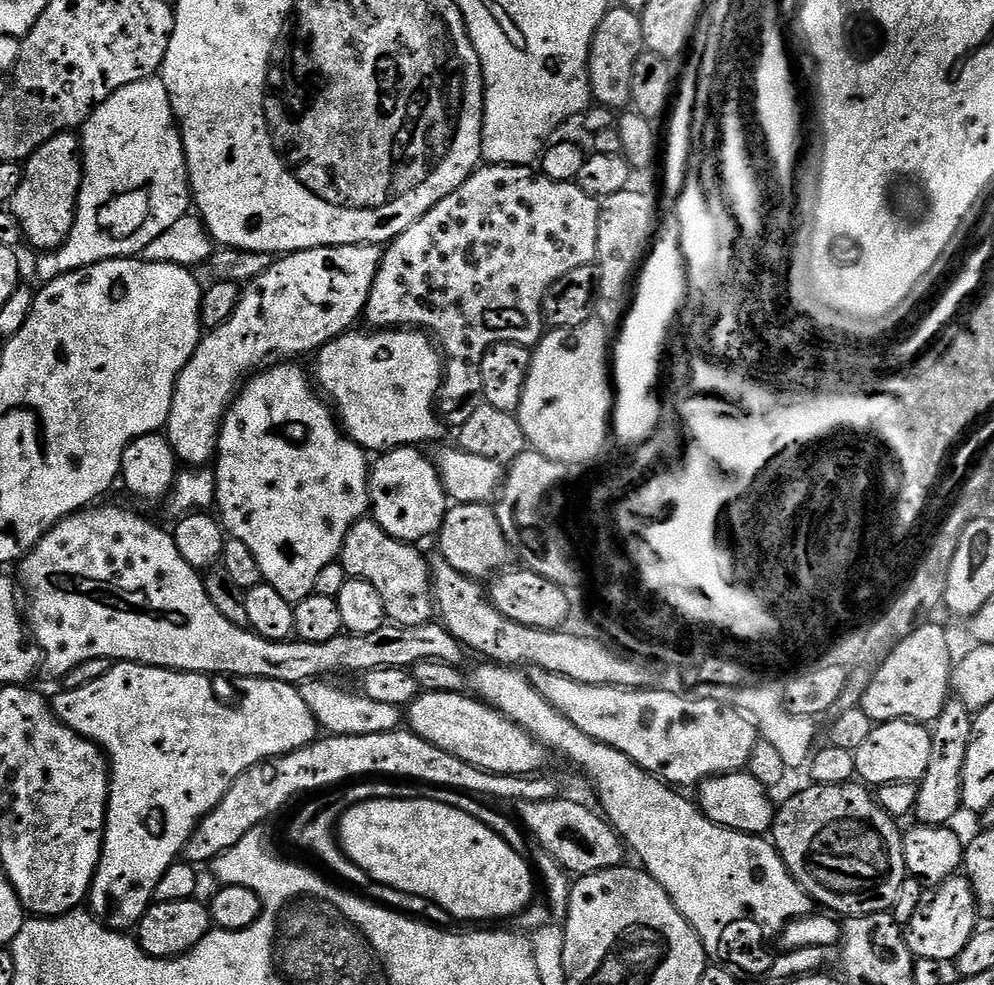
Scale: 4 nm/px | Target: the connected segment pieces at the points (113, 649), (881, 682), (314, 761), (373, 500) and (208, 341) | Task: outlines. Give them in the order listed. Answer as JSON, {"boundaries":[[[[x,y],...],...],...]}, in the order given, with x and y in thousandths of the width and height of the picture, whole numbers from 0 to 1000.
{"boundaries":[[[[90,514],[81,519],[78,519],[73,522],[73,524],[67,524],[65,528],[59,528],[50,539],[45,542],[45,544],[40,547],[38,551],[32,556],[31,560],[24,565],[23,569],[19,570],[18,578],[20,577],[20,585],[18,584],[19,592],[22,594],[23,600],[24,597],[28,600],[28,609],[32,612],[32,629],[30,625],[30,642],[34,647],[37,654],[40,656],[40,661],[42,663],[42,682],[45,682],[48,686],[56,686],[56,688],[62,688],[70,680],[74,680],[74,676],[82,676],[82,672],[91,672],[95,668],[103,668],[104,670],[111,670],[114,672],[128,672],[131,674],[150,674],[156,678],[169,678],[172,682],[203,682],[206,684],[218,684],[217,682],[222,682],[222,687],[225,688],[236,688],[238,686],[259,686],[265,690],[283,690],[289,694],[296,694],[299,696],[305,695],[307,692],[316,690],[319,688],[330,688],[333,682],[359,682],[359,684],[365,684],[376,680],[377,678],[409,678],[414,679],[416,675],[421,672],[429,672],[430,670],[436,670],[437,672],[449,672],[450,674],[457,674],[460,676],[466,675],[467,666],[469,667],[469,659],[446,634],[442,631],[436,631],[434,634],[426,634],[425,636],[403,636],[403,634],[395,634],[393,631],[387,632],[386,637],[376,640],[376,644],[364,644],[363,646],[355,646],[353,644],[343,644],[332,648],[332,652],[308,652],[307,650],[301,648],[291,648],[289,650],[269,650],[263,646],[259,646],[257,642],[251,640],[248,637],[236,634],[231,631],[231,627],[226,627],[222,621],[219,620],[219,615],[215,615],[215,611],[211,611],[211,603],[207,603],[207,595],[205,594],[205,585],[202,584],[198,578],[195,578],[191,575],[191,571],[187,571],[187,566],[183,566],[183,562],[179,562],[179,554],[177,553],[177,545],[172,539],[169,540],[165,536],[160,536],[157,532],[152,532],[145,524],[140,524],[137,520],[128,520],[125,516],[101,516],[102,514]]],[[[930,631],[910,650],[905,650],[891,672],[884,676],[878,691],[866,709],[865,720],[881,735],[896,731],[920,731],[937,736],[956,710],[960,665],[954,655],[954,642],[946,634]]],[[[371,741],[360,745],[359,747],[339,747],[337,745],[327,746],[325,749],[319,749],[307,759],[297,759],[286,768],[274,768],[270,772],[260,774],[252,778],[227,802],[223,814],[215,818],[211,826],[207,826],[197,837],[197,841],[191,847],[183,866],[184,872],[194,879],[212,878],[213,874],[218,873],[223,866],[231,863],[231,859],[239,859],[247,847],[259,844],[265,832],[270,832],[277,826],[281,820],[286,820],[293,814],[297,808],[306,808],[309,804],[322,804],[325,800],[334,800],[337,796],[342,796],[345,792],[349,794],[358,794],[363,790],[378,790],[374,788],[411,788],[414,792],[424,792],[427,796],[436,796],[439,800],[456,800],[459,804],[476,804],[479,808],[496,808],[499,812],[516,812],[519,818],[529,814],[549,814],[558,812],[564,807],[563,796],[555,788],[548,786],[536,786],[533,788],[522,788],[521,786],[497,786],[477,778],[473,774],[465,774],[457,765],[449,765],[441,757],[429,753],[424,747],[419,747],[413,741],[406,743],[377,743]]],[[[407,453],[379,462],[370,485],[373,527],[378,528],[388,542],[409,552],[419,552],[430,544],[438,545],[447,533],[447,524],[453,515],[443,488],[443,478],[423,458],[422,454]]],[[[345,248],[344,250],[336,250],[335,252],[313,252],[307,256],[291,256],[283,259],[281,262],[275,263],[274,268],[267,276],[260,278],[260,282],[249,285],[244,289],[241,306],[235,315],[235,319],[231,319],[231,323],[227,323],[227,327],[223,327],[223,331],[212,334],[202,344],[201,350],[195,355],[195,359],[191,363],[191,368],[187,368],[187,372],[179,380],[177,385],[177,395],[175,396],[175,404],[171,408],[171,420],[167,431],[167,442],[171,453],[175,457],[178,468],[182,472],[188,473],[190,476],[196,477],[214,470],[217,462],[217,450],[221,444],[221,430],[225,427],[225,422],[229,419],[229,413],[233,411],[237,404],[238,398],[241,397],[246,385],[259,376],[265,375],[271,366],[278,368],[283,363],[302,363],[298,361],[306,361],[317,358],[325,349],[331,349],[338,341],[351,336],[355,332],[354,329],[358,324],[366,321],[366,313],[370,310],[370,299],[374,293],[376,282],[382,273],[383,253],[376,248]]]]}

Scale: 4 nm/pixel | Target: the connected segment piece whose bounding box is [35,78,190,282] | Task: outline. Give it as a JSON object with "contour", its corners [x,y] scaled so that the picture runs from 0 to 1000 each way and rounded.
{"contour":[[[154,79],[123,87],[123,91],[107,99],[107,104],[93,113],[79,139],[85,180],[80,186],[74,229],[62,250],[35,261],[36,276],[44,286],[104,264],[140,261],[145,252],[151,250],[155,242],[159,242],[159,238],[171,234],[179,221],[188,219],[191,215],[189,165],[185,159],[185,145],[164,80]]]}

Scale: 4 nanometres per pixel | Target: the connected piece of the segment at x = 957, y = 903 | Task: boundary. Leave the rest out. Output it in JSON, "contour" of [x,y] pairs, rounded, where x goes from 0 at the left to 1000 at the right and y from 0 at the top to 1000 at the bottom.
{"contour":[[[963,887],[952,895],[941,898],[938,906],[927,913],[924,924],[920,924],[920,932],[911,939],[911,953],[918,970],[923,975],[936,973],[947,977],[958,977],[964,969],[968,969],[968,960],[976,956],[979,946],[984,941],[982,913],[973,888]]]}

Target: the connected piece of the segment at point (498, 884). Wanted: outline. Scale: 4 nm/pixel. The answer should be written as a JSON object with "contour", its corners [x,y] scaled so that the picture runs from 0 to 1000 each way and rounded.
{"contour":[[[375,810],[373,812],[363,812],[355,815],[355,820],[347,819],[340,829],[342,836],[342,849],[340,848],[340,856],[343,865],[349,869],[352,875],[356,875],[366,884],[371,894],[376,897],[383,897],[389,902],[395,902],[401,906],[408,908],[416,908],[421,912],[429,912],[433,916],[437,916],[445,924],[449,924],[455,929],[456,935],[463,934],[507,934],[518,932],[536,917],[535,897],[537,902],[537,886],[535,878],[528,873],[525,867],[521,867],[495,842],[494,836],[482,832],[479,828],[474,828],[471,824],[466,824],[463,820],[458,820],[455,816],[446,816],[443,812],[382,812],[383,810]]]}

